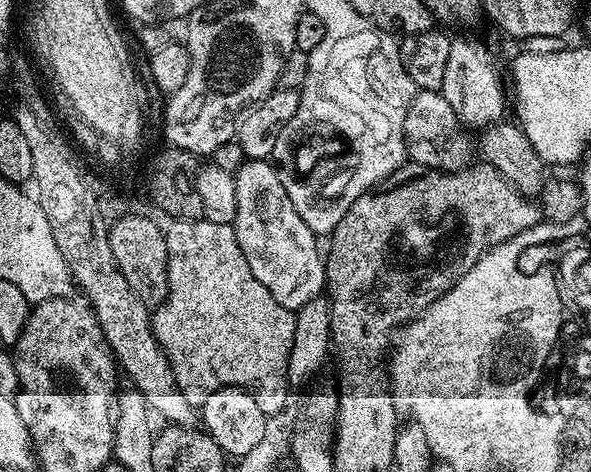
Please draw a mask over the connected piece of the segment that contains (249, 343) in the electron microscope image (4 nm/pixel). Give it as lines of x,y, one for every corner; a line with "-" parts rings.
204,217
199,219
175,219
164,228
165,240
167,241
167,285
169,292
165,302
160,303
152,312
151,326
159,345
169,356
169,364
173,370
173,376
177,382
177,388
187,397
187,401
194,405
204,403
206,397
215,393
221,387
241,387
255,397
255,402
259,404
259,409
263,409
266,417
277,417
285,407
285,402
289,399
291,388
287,377
287,361
291,353
291,341
295,337
294,312
288,311
271,293
267,293
267,285
262,285
251,273
251,265
247,265
247,257
243,257
243,249
239,249
239,241
235,237
232,226
227,223
212,223

